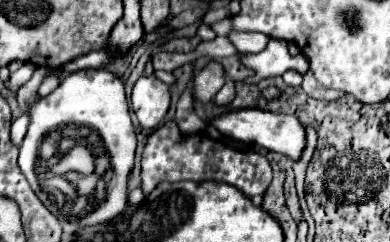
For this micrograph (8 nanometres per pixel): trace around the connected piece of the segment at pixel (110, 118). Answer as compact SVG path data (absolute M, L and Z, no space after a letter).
M80 70L74 74L68 74L54 92L50 92L46 98L38 100L38 104L34 104L30 108L30 126L28 126L28 132L20 146L18 166L20 166L22 174L28 178L30 186L40 196L42 196L42 192L38 190L38 180L36 180L36 172L34 172L34 160L38 156L40 142L42 142L44 134L60 128L62 124L70 124L70 122L78 122L78 124L94 128L102 136L102 142L104 142L106 150L110 152L110 162L112 162L112 180L110 180L106 200L100 202L100 206L94 212L86 214L84 218L78 218L78 224L88 226L88 224L108 222L108 220L116 218L126 206L126 198L128 198L126 180L132 170L134 152L136 152L136 134L134 134L132 120L130 120L130 110L126 104L122 80L108 70Z

